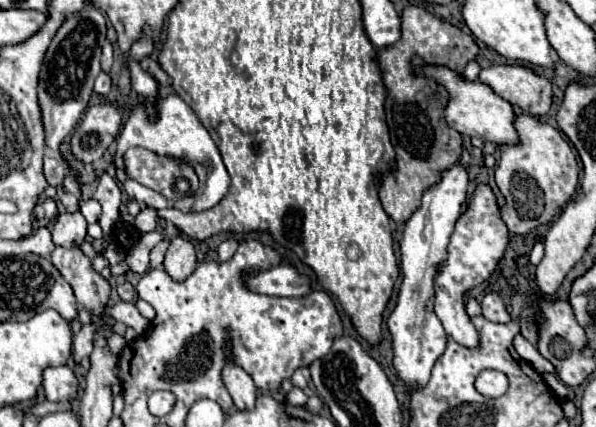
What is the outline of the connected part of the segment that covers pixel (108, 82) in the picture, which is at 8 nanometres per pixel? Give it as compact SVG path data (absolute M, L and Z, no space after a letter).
M100 73L98 77L96 77L96 85L94 85L94 91L96 93L100 93L100 95L108 95L110 93L110 89L112 89L112 77L108 75L108 73Z

